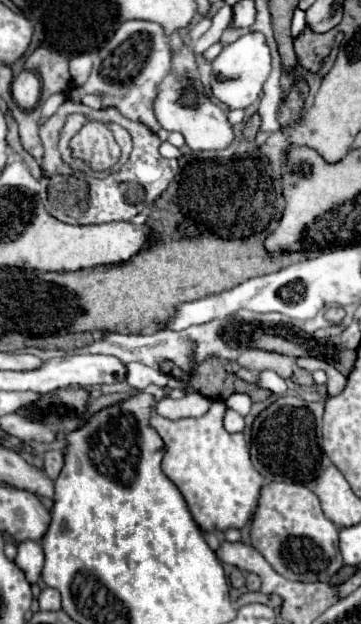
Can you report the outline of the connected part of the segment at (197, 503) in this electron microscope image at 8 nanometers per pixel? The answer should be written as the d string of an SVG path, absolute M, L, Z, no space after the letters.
M213 401L211 409L203 417L177 419L177 421L165 419L165 417L153 413L153 427L161 433L161 437L167 443L167 455L163 457L161 469L181 491L181 495L189 507L189 513L195 519L195 523L199 525L199 529L209 531L209 533L225 533L227 529L243 529L257 511L261 487L265 481L263 475L253 467L253 463L249 459L249 447L247 447L243 433L227 433L223 429L221 419L223 419L225 409L227 407L223 401Z

